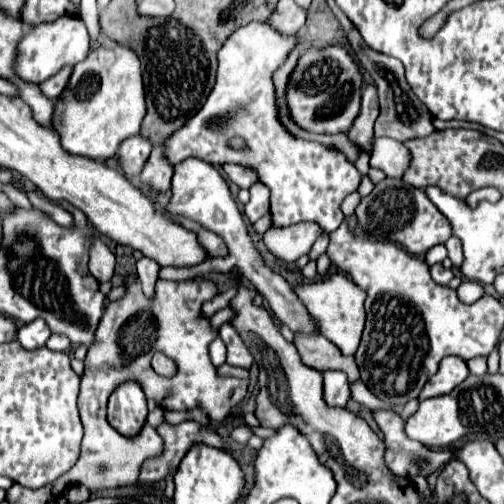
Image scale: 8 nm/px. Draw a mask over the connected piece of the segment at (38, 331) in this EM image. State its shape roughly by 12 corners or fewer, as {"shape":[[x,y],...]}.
{"shape":[[43,318],[17,330],[25,350],[45,346],[51,330]]}

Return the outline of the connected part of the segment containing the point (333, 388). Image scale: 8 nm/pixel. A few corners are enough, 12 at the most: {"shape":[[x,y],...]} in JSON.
{"shape":[[323,372],[325,402],[345,406],[351,398],[343,372]]}

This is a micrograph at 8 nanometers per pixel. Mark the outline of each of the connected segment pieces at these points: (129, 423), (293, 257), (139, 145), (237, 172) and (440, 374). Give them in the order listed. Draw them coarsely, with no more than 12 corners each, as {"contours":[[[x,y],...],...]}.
{"contours":[[[121,382],[109,396],[109,424],[135,436],[147,420],[139,382]],[[301,222],[267,230],[269,252],[295,262],[311,250],[323,230]],[[141,134],[121,144],[117,160],[135,180],[149,158],[151,142]],[[223,164],[229,180],[249,188],[259,180],[255,170],[239,164]],[[445,356],[419,394],[419,402],[449,394],[467,376],[459,356]]]}

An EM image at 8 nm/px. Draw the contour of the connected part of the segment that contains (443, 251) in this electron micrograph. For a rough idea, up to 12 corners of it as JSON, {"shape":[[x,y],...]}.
{"shape":[[433,246],[425,254],[429,266],[447,258],[445,246]]}

